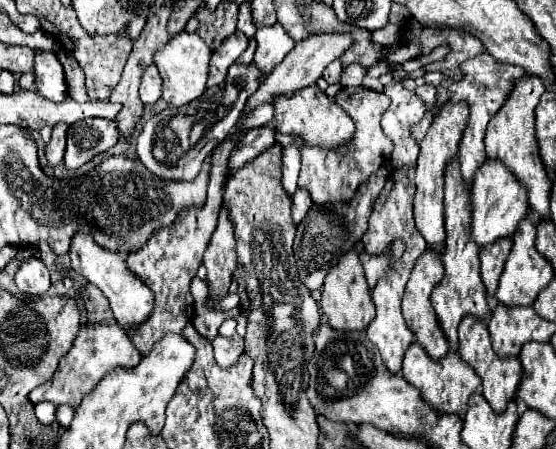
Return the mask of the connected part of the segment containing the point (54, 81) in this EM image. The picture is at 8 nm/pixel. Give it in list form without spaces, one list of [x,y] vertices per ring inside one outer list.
[[[35,49],[35,87],[37,93],[51,101],[63,101],[65,85],[63,85],[63,67],[57,61],[57,55],[51,51]]]

